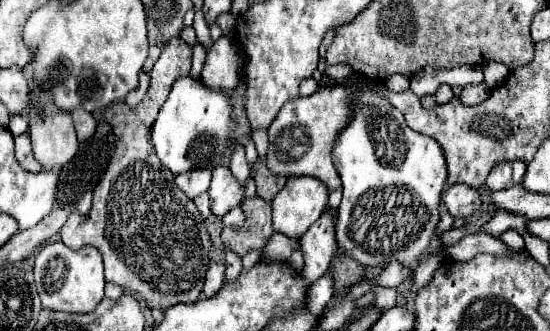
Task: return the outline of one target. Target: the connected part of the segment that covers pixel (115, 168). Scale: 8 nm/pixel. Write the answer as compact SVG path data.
M176 37L164 47L160 59L152 67L150 87L148 87L144 99L132 109L122 101L112 103L112 105L108 105L108 109L104 109L104 119L112 127L114 137L116 137L114 155L108 163L100 183L92 191L92 207L90 207L88 217L84 219L82 215L70 215L60 231L60 239L72 249L80 249L84 245L98 247L104 257L106 281L116 283L122 289L136 291L146 301L148 307L160 309L160 311L164 311L176 303L198 301L202 295L204 275L206 275L206 269L210 263L210 259L208 259L210 237L206 231L206 223L204 223L202 215L198 213L194 201L188 199L180 189L176 189L174 175L168 173L168 169L164 169L164 165L156 157L154 145L150 141L150 127L152 127L152 121L156 119L156 113L160 111L160 105L166 101L174 81L178 77L188 75L190 67L192 67L192 49L180 37Z

